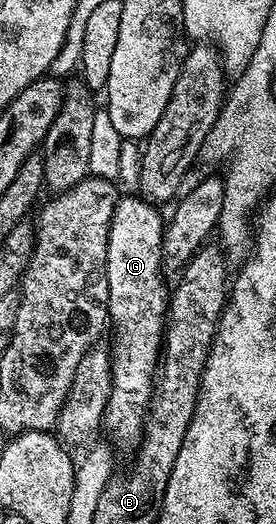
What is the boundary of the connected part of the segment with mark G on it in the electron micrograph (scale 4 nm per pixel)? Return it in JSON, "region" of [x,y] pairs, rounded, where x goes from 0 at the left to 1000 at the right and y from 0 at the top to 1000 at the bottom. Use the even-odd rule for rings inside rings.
{"region":[[[428,374],[413,408],[402,410],[399,445],[388,448],[388,548],[395,550],[391,611],[424,618],[424,645],[402,656],[402,702],[409,737],[395,740],[395,760],[373,798],[377,824],[413,834],[428,851],[493,851],[511,840],[511,823],[525,809],[525,788],[540,781],[540,763],[554,752],[554,721],[569,708],[569,691],[583,677],[583,655],[598,632],[598,592],[605,588],[605,544],[583,538],[591,508],[583,504],[583,450],[598,447],[591,414],[569,408],[572,393],[525,382],[522,374]]]}

